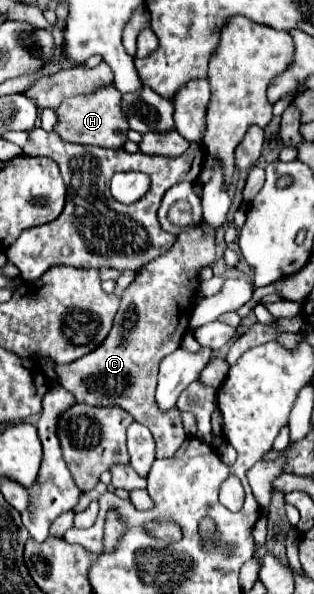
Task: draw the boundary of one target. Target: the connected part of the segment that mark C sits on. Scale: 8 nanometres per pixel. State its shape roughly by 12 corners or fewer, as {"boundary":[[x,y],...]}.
{"boundary":[[204,219],[122,291],[112,333],[56,365],[80,403],[146,425],[156,459],[186,439],[154,399],[216,261]]}

